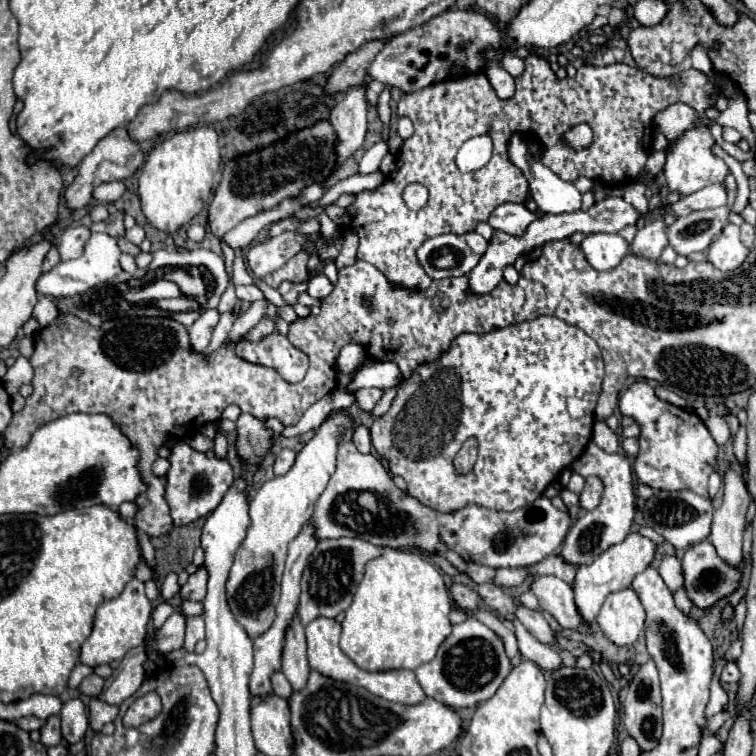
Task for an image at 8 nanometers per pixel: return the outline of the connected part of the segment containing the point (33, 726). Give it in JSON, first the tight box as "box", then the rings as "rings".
{"box":[15,716,45,732],"rings":[[[27,716],[27,718],[19,718],[15,724],[21,726],[21,728],[25,728],[27,732],[31,732],[31,730],[39,730],[45,724],[45,720],[41,720],[37,716]]]}

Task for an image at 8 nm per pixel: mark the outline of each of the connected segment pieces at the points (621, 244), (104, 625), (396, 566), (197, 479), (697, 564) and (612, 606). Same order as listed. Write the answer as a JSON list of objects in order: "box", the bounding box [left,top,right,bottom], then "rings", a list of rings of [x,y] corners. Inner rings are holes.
[{"box":[579,234,629,270],"rings":[[[589,234],[579,248],[595,270],[615,268],[629,252],[629,244],[619,234]]]},{"box":[81,578,153,666],"rings":[[[133,578],[125,586],[121,596],[103,602],[97,608],[93,632],[81,646],[81,662],[87,664],[87,666],[99,666],[99,664],[109,664],[113,660],[121,660],[127,654],[127,650],[139,646],[145,640],[147,624],[149,624],[149,618],[151,618],[151,610],[153,608],[151,608],[149,598],[145,596],[143,582]]]},{"box":[341,548,451,670],"rings":[[[383,548],[383,554],[365,564],[365,576],[353,594],[353,602],[345,612],[343,632],[341,632],[341,650],[365,670],[389,670],[389,668],[407,668],[415,670],[417,666],[433,660],[441,642],[451,634],[451,596],[445,586],[441,572],[419,552],[403,548]]]},{"box":[165,442,233,526],"rings":[[[177,442],[171,448],[169,462],[171,462],[171,468],[167,472],[167,494],[165,496],[167,496],[175,526],[191,524],[193,520],[213,512],[213,508],[217,508],[217,504],[223,500],[229,486],[233,484],[233,470],[227,460],[207,458],[205,454],[193,450],[185,442]]]},{"box":[683,540,739,608],"rings":[[[709,540],[691,546],[683,560],[685,588],[691,602],[699,608],[709,608],[715,600],[725,598],[737,588],[739,570],[729,568],[715,552]]]},{"box":[597,588,645,646],"rings":[[[631,588],[609,594],[597,616],[603,636],[615,646],[633,644],[643,632],[643,622],[645,610]]]}]

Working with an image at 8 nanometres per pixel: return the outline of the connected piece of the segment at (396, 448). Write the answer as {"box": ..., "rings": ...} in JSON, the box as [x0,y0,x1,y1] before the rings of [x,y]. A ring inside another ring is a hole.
{"box":[371,316,603,512],"rings":[[[539,316],[537,320],[529,320],[529,322],[521,322],[521,324],[513,324],[501,330],[493,330],[487,334],[459,334],[451,344],[449,350],[445,350],[435,362],[427,362],[427,364],[419,364],[415,368],[415,372],[401,380],[401,384],[397,386],[397,396],[389,408],[389,412],[381,418],[375,418],[375,422],[371,424],[371,440],[373,440],[373,448],[377,450],[379,456],[383,456],[389,462],[389,470],[391,474],[403,476],[407,482],[407,492],[409,496],[417,498],[421,504],[437,510],[437,512],[457,512],[459,508],[467,506],[467,504],[475,504],[475,506],[483,506],[483,508],[491,508],[491,510],[517,510],[523,506],[533,504],[533,500],[537,500],[545,488],[557,480],[557,476],[569,468],[585,450],[585,446],[591,440],[591,432],[593,432],[593,422],[595,422],[595,404],[597,404],[597,396],[601,392],[601,382],[603,382],[603,360],[601,360],[601,350],[597,346],[597,342],[593,338],[589,338],[581,328],[571,326],[555,316]],[[475,436],[479,440],[479,458],[473,466],[473,470],[469,474],[455,474],[453,468],[453,458],[459,452],[461,444],[469,438]]]}

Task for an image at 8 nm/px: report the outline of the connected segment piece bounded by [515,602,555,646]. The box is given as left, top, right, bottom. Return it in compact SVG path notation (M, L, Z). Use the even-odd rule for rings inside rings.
M517 602L515 616L517 616L517 620L519 620L539 642L543 642L543 644L547 644L547 646L551 646L551 644L555 642L555 634L553 634L553 630L549 628L549 624L547 624L547 620L543 618L541 612L529 610L529 608L525 608L521 602Z

